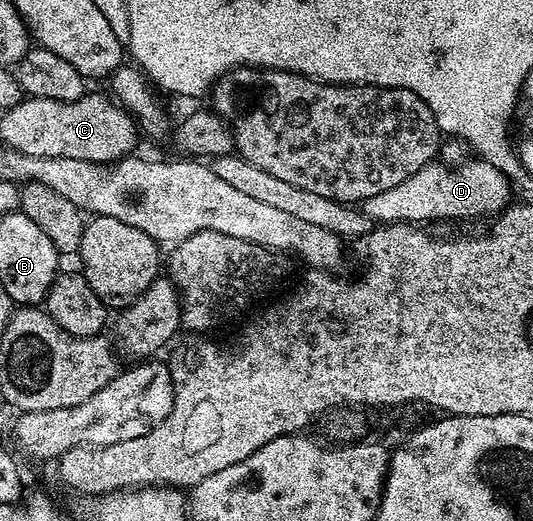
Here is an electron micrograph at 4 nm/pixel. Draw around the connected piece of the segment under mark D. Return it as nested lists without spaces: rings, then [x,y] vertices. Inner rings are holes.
[[[472,157],[455,165],[449,165],[443,161],[427,163],[422,169],[418,169],[418,173],[410,173],[410,177],[406,177],[406,181],[394,185],[394,189],[385,189],[383,193],[378,193],[376,196],[364,200],[362,210],[367,219],[371,219],[378,225],[386,223],[432,225],[428,223],[434,222],[435,219],[474,219],[478,215],[495,217],[509,206],[513,199],[514,188],[508,176],[498,169],[494,169],[494,165],[490,165],[485,159]]]

